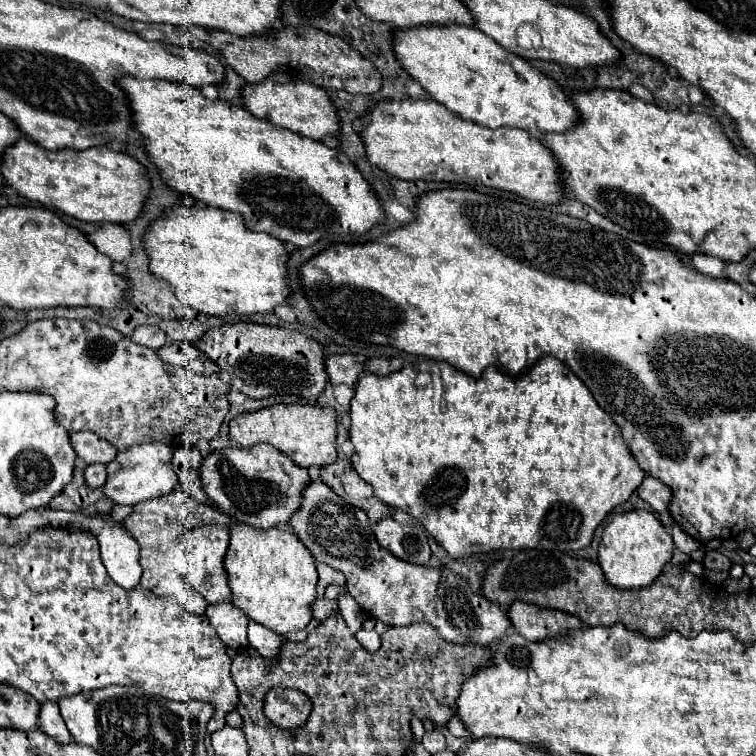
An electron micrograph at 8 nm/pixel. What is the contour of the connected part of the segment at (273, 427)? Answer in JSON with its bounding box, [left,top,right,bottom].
[229,405,337,467]

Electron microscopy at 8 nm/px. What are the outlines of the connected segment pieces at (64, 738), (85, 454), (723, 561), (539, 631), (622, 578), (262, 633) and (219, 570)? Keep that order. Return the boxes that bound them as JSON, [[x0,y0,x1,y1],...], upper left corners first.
[[39,703,71,745],[71,431,117,463],[703,551,731,571],[509,601,583,641],[599,511,673,587],[247,621,283,661],[173,525,231,603]]

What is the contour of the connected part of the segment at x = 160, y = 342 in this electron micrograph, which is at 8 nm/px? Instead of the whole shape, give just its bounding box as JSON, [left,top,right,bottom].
[131,325,167,351]

